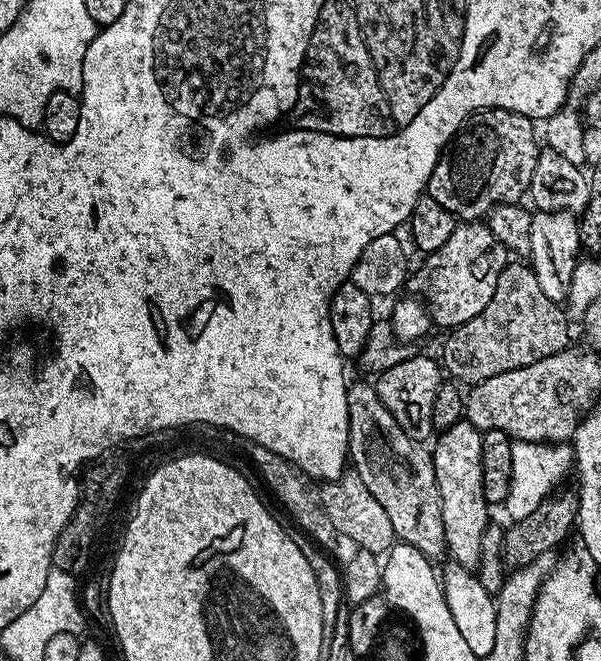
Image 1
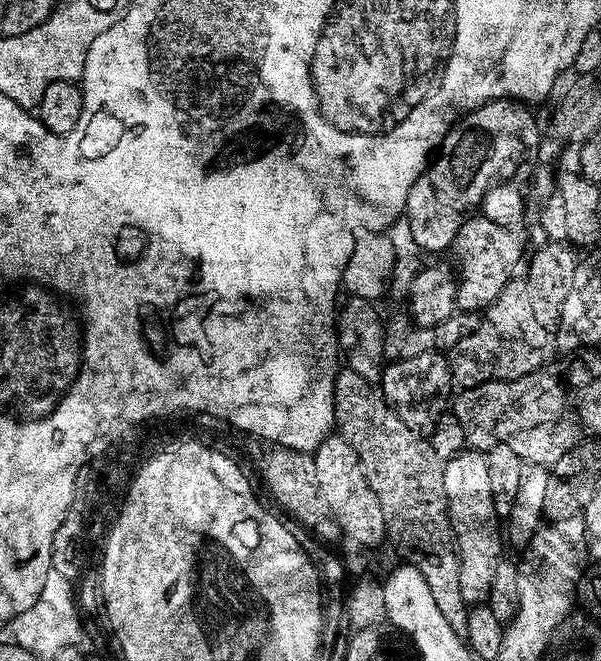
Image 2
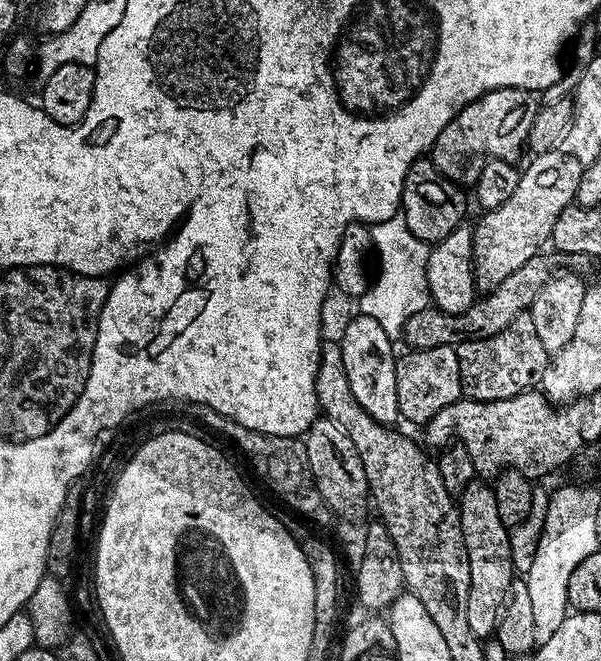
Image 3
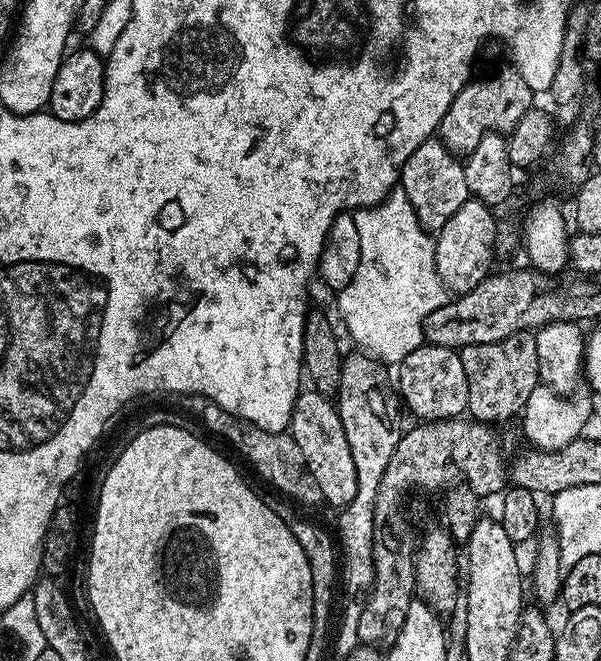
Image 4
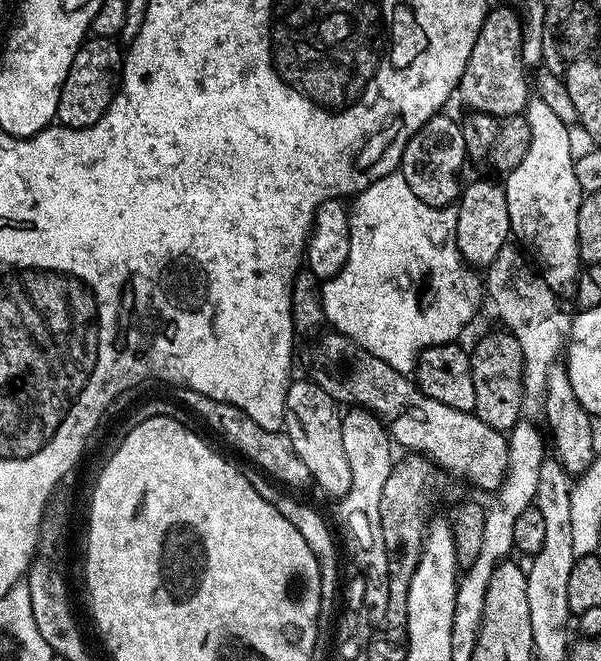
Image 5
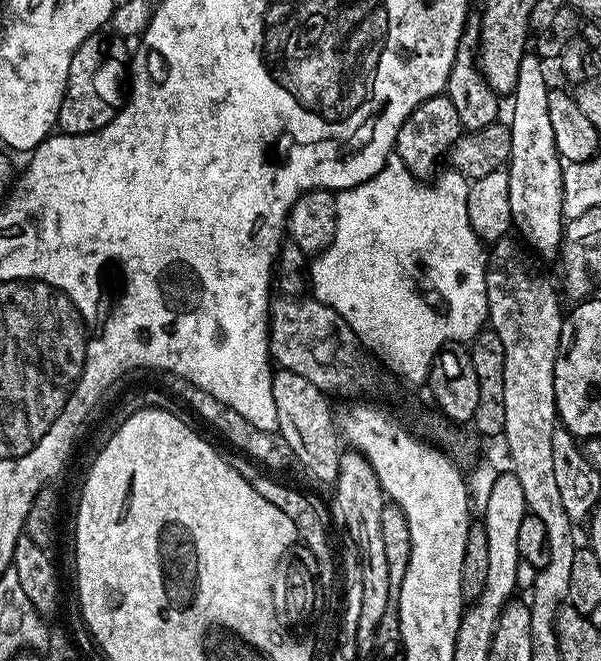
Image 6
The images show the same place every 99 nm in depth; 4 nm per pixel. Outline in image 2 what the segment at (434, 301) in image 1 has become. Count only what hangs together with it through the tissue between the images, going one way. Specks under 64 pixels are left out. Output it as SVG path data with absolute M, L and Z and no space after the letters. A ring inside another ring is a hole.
M475 214L461 223L458 238L454 245L454 253L460 259L458 268L458 287L455 301L463 311L479 313L495 302L498 294L506 286L506 274L517 267L516 255L520 252L520 244L516 236L507 228L507 223L491 220L483 214Z

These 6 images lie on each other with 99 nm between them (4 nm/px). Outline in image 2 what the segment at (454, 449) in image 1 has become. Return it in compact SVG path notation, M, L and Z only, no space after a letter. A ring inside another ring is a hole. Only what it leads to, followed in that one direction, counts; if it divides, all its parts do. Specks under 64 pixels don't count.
M462 451L454 458L443 461L443 466L442 486L446 486L448 517L452 523L452 537L456 539L456 557L460 560L458 582L462 598L469 606L480 606L487 601L495 571L502 563L500 551L506 547L502 539L502 518L494 510L483 451Z

